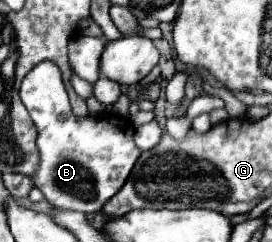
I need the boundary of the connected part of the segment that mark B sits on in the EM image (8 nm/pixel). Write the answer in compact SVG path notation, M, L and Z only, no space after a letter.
M40 62L24 80L20 98L38 128L40 164L32 176L44 198L58 206L84 214L98 212L124 186L140 150L134 144L134 124L124 116L76 118L70 110L68 94L60 70L52 62Z

